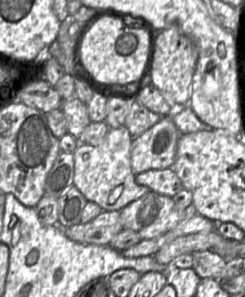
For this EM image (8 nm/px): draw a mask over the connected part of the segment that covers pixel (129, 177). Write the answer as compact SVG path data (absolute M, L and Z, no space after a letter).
M126 126L109 128L101 144L92 146L79 143L73 152L73 184L88 201L97 203L104 211L120 211L129 203L152 190L136 182L136 174L131 167L131 144L133 136Z

